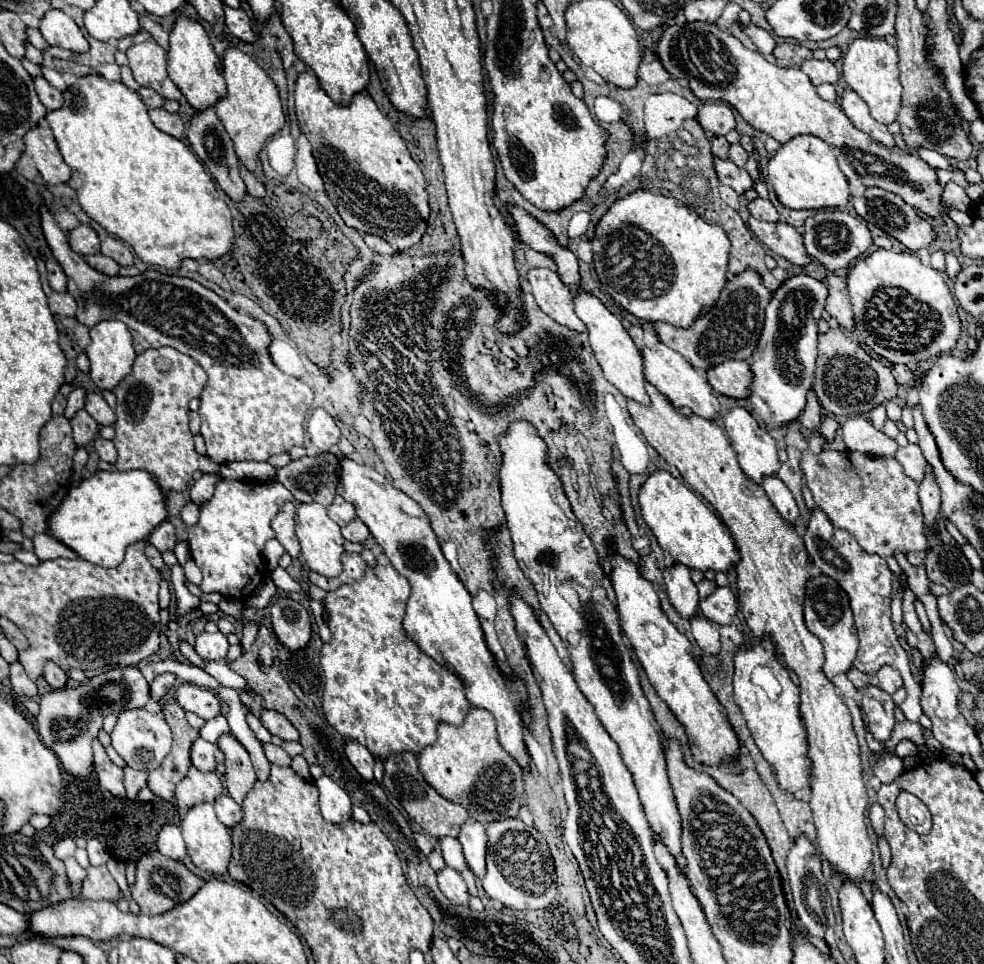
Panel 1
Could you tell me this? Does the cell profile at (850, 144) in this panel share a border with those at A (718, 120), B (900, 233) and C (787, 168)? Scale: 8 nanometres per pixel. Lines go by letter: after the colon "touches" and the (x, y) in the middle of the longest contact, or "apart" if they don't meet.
A: touches (723, 102)
B: touches (897, 194)
C: touches (827, 144)

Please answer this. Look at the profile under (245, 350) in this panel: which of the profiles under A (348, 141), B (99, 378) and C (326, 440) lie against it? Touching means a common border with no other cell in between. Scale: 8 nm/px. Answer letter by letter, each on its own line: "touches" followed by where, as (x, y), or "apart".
A: apart
B: touches (126, 327)
C: touches (308, 420)

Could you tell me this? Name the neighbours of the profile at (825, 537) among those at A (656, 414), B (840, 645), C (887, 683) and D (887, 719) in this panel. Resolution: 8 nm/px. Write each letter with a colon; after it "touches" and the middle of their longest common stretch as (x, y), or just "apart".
A: touches (806, 548)
B: touches (851, 612)
C: touches (894, 669)
D: touches (879, 739)

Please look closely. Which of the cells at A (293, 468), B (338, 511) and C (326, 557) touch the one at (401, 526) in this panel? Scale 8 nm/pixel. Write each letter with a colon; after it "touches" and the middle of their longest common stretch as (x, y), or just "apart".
A: touches (337, 476)
B: touches (349, 502)
C: apart

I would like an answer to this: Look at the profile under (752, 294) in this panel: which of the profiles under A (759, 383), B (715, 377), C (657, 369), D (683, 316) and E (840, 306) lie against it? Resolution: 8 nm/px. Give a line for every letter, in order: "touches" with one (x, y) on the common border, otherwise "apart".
A: touches (762, 327)
B: touches (727, 361)
C: touches (682, 356)
D: touches (697, 317)
E: apart

